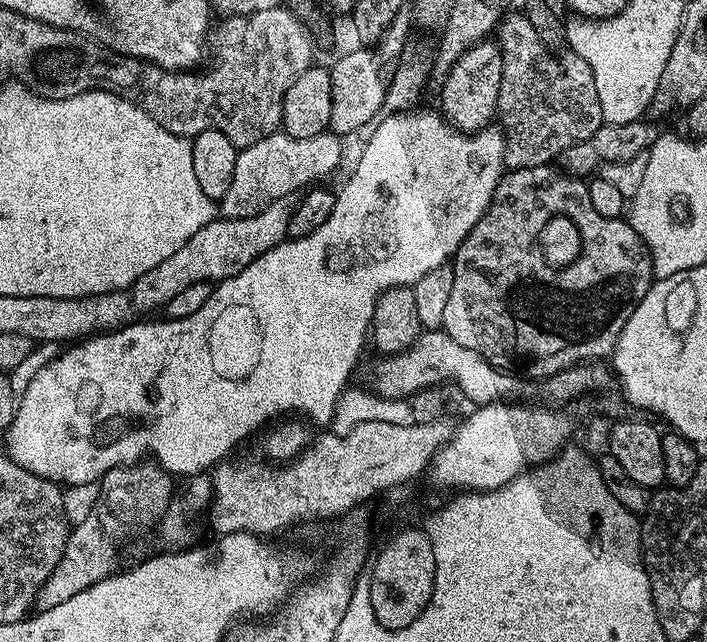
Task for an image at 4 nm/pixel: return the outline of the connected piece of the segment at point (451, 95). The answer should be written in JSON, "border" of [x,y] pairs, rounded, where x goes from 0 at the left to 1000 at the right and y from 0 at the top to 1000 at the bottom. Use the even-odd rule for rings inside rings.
{"border":[[[686,59],[672,69],[627,120],[622,137],[621,173],[629,187],[649,206],[663,209],[678,206],[680,199],[697,192],[707,165],[707,136],[710,134],[710,84],[706,67]]]}

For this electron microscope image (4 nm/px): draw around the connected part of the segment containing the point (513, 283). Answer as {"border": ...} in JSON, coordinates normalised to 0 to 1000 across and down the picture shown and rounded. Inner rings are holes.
{"border":[[[774,255],[714,266],[699,296],[696,319],[682,333],[670,358],[665,358],[665,364],[639,400],[636,416],[642,427],[642,445],[636,450],[625,514],[636,526],[642,526],[648,539],[659,539],[659,545],[682,551],[682,558],[687,558],[687,564],[693,564],[700,573],[723,576],[747,589],[774,589],[802,573],[812,573],[816,567],[864,556],[880,520],[880,508],[891,502],[897,477],[902,477],[902,470],[914,464],[925,439],[921,396],[890,344],[883,340],[851,340],[851,333],[840,327],[835,315],[835,296],[822,276]],[[784,330],[812,336],[823,368],[815,399],[803,405],[803,421],[789,430],[789,442],[798,452],[803,449],[812,458],[818,455],[823,467],[792,467],[792,480],[781,477],[781,458],[752,458],[752,405],[744,405],[744,393],[750,393],[744,389],[744,368],[764,368],[767,346]]]}

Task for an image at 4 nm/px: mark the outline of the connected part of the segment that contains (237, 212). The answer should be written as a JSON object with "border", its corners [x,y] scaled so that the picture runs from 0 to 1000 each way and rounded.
{"border":[[[392,202],[359,221],[359,227],[338,232],[325,296],[308,315],[310,335],[325,341],[354,340],[382,321],[385,312],[405,308],[434,294],[443,283],[457,282],[453,279],[467,273],[487,243],[481,224],[485,224],[482,213],[468,204],[444,215],[416,215]]]}

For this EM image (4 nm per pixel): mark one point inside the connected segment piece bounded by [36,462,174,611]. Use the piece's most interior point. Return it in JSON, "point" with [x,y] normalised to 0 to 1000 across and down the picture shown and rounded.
{"point":[187,779]}

